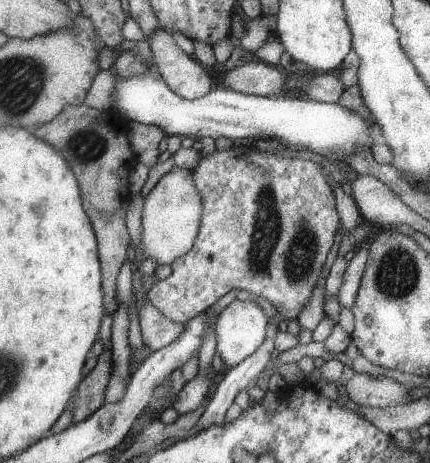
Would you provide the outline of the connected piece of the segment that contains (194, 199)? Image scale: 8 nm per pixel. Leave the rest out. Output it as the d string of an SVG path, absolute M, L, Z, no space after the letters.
M174 166L170 172L162 176L150 194L144 201L142 212L142 233L140 234L140 244L138 248L144 252L146 258L154 258L156 264L172 264L180 256L186 254L195 246L195 240L198 238L199 228L203 220L204 204L203 194L195 184L195 174L190 176L188 170L180 170L180 167Z

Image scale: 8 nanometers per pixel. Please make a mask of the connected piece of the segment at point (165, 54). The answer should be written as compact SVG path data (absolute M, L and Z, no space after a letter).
M158 26L147 39L154 53L154 66L167 85L186 100L198 100L212 92L213 73L176 44L172 33Z

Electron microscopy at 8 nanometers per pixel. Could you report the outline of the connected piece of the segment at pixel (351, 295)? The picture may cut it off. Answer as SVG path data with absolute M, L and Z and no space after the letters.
M362 248L356 252L355 256L347 264L346 272L340 290L338 290L338 302L341 308L350 308L355 303L356 295L359 294L360 283L363 280L364 270L370 248Z

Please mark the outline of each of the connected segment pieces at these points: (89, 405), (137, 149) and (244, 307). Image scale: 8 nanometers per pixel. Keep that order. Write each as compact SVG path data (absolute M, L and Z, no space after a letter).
M108 347L100 358L100 364L82 381L73 399L74 422L84 422L107 403L107 390L115 369L115 353Z
M136 121L128 123L136 160L143 162L149 169L153 168L158 164L160 155L158 144L166 134L163 129L154 125L144 125Z
M243 297L230 302L222 309L216 323L216 350L220 354L226 368L234 368L252 356L263 342L267 340L268 318L264 310L254 300L245 300Z

